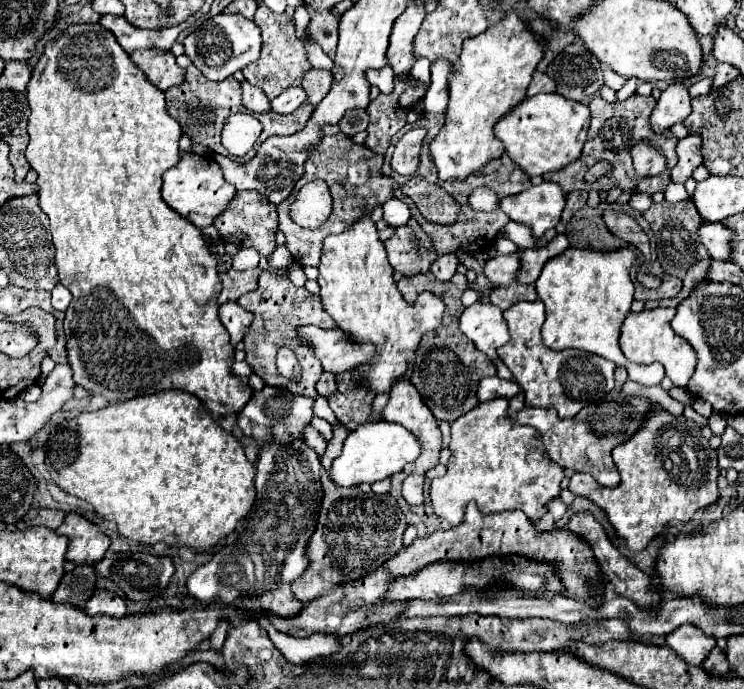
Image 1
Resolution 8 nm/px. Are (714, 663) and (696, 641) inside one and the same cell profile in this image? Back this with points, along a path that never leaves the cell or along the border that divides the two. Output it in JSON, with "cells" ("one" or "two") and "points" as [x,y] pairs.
{"cells":"two","points":[[701,666],[701,664],[704,662],[704,659],[708,656],[708,653],[710,653],[710,651],[716,646]]}

